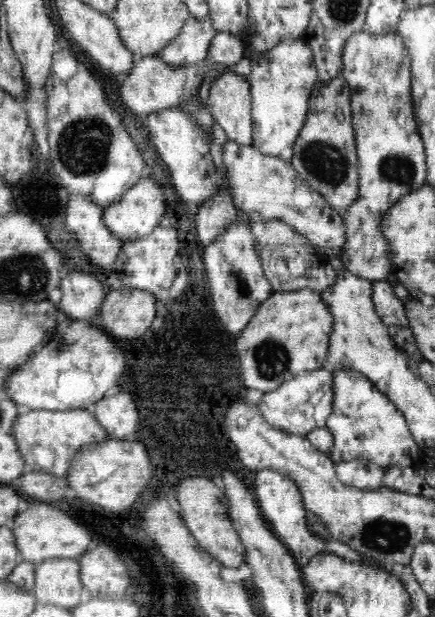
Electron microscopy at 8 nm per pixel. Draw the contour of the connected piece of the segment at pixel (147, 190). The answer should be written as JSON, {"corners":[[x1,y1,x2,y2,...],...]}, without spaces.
{"corners":[[145,174,133,188,123,194,122,200,111,203,103,209,103,223,114,236,119,237,122,243,138,240,150,234,160,224,166,210,164,200,161,186]]}

